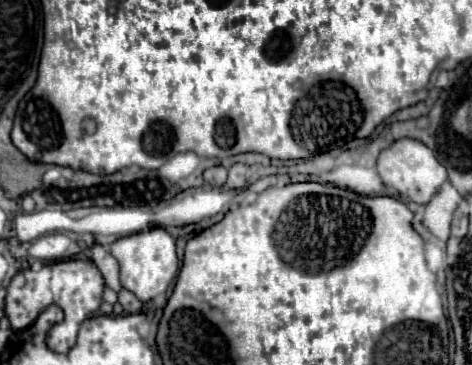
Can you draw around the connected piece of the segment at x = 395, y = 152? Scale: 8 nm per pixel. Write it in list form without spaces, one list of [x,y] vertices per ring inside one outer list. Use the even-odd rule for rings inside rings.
[[[410,138],[396,140],[390,148],[382,150],[378,156],[376,168],[378,168],[378,176],[384,186],[398,190],[402,196],[406,196],[418,204],[428,204],[430,198],[434,196],[434,192],[446,180],[446,170],[442,168],[442,164],[438,164],[436,156],[430,152],[430,148],[426,148],[422,142],[410,140]]]

